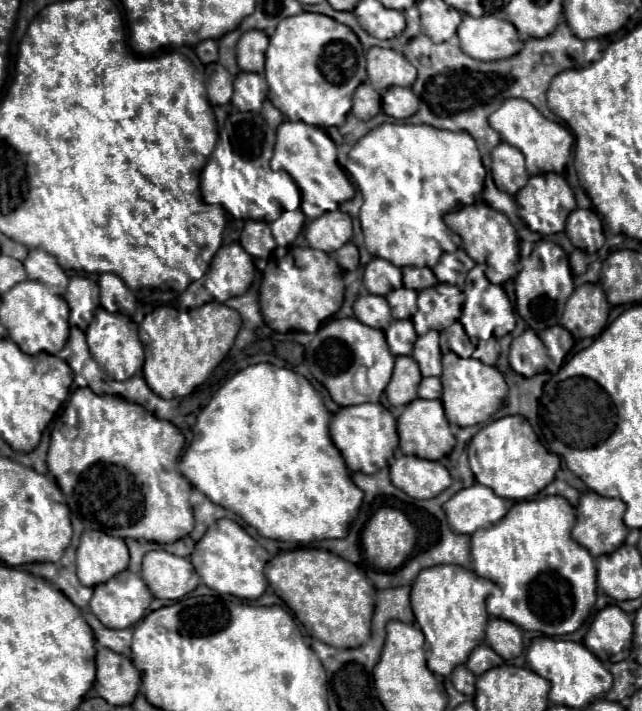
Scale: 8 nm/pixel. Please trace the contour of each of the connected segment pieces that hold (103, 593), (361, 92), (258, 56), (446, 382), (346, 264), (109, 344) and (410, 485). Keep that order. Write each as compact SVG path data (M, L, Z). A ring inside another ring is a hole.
M123 571L95 587L89 607L105 627L127 629L145 617L151 601L145 581L137 573Z
M365 81L363 85L359 85L359 89L355 89L351 113L361 121L367 121L375 117L379 111L381 111L381 95L373 89L369 81Z
M247 31L237 41L237 63L243 71L253 71L263 75L265 51L267 51L269 37L263 31Z
M451 351L443 355L441 383L443 383L441 403L445 407L445 417L451 425L459 425L459 427L487 423L489 417L501 407L501 403L507 395L507 383L495 367L485 365L471 357L469 359L457 357Z
M347 243L343 245L343 249L335 251L333 253L333 259L345 269L345 271L355 271L357 265L359 265L359 251L353 243Z
M103 307L95 311L91 325L87 327L87 345L93 359L99 363L108 378L115 381L125 381L137 375L143 367L143 343L137 335L137 323L133 323L123 313L107 313Z
M401 455L391 463L391 483L413 499L433 499L445 491L453 479L439 461Z

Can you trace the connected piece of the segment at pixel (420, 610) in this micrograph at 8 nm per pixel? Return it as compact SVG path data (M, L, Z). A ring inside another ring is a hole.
M435 565L423 569L411 587L411 607L415 621L425 635L427 667L441 677L447 677L457 665L463 665L485 635L487 609L485 599L493 593L495 583L477 577L473 571L459 565ZM415 591L415 601L413 601Z

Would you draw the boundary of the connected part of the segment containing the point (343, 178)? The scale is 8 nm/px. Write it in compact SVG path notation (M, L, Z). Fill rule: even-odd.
M285 121L277 127L277 143L271 169L283 169L295 179L301 193L300 209L308 219L315 219L326 211L335 211L343 201L355 195L353 183L337 163L337 149L327 131L321 127L303 125L303 121Z

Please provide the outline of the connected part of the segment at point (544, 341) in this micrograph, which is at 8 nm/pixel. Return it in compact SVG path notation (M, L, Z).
M561 325L548 327L540 333L527 329L523 335L513 339L509 363L523 377L557 373L572 348L573 337Z

